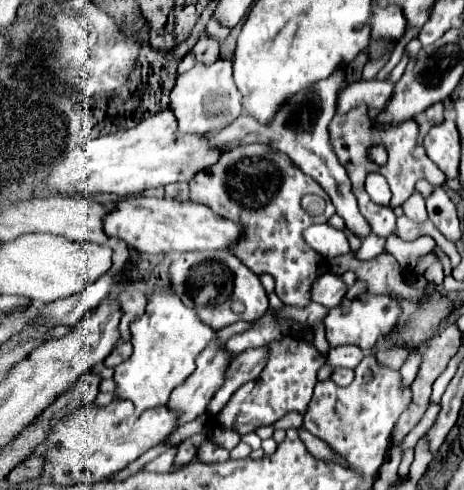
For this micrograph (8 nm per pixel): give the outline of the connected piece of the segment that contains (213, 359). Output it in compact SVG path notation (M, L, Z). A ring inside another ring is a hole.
M215 341L209 343L205 351L197 357L197 369L181 387L173 391L167 407L177 411L177 427L197 419L205 413L211 397L223 383L223 373L231 361L231 355L225 353L223 345L219 347Z

